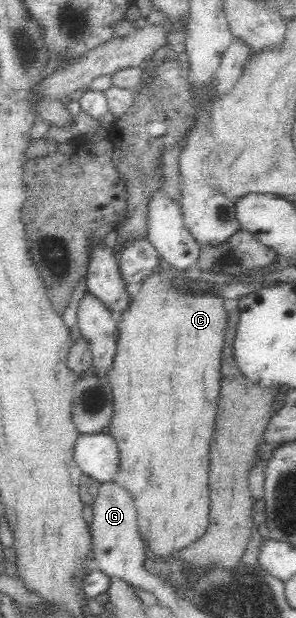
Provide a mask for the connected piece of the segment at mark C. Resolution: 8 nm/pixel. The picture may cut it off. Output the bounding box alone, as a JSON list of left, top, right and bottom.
[105,268,231,555]

